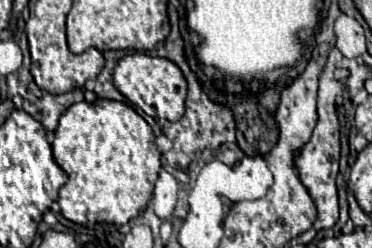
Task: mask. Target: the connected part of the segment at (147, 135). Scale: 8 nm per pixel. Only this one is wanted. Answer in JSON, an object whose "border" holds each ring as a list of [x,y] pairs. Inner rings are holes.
{"border":[[[97,98],[93,104],[77,102],[61,118],[53,140],[55,162],[67,172],[69,180],[59,190],[61,214],[77,224],[87,222],[107,222],[107,224],[127,224],[145,212],[151,196],[153,184],[161,170],[161,154],[155,146],[155,136],[151,126],[125,102]]]}

